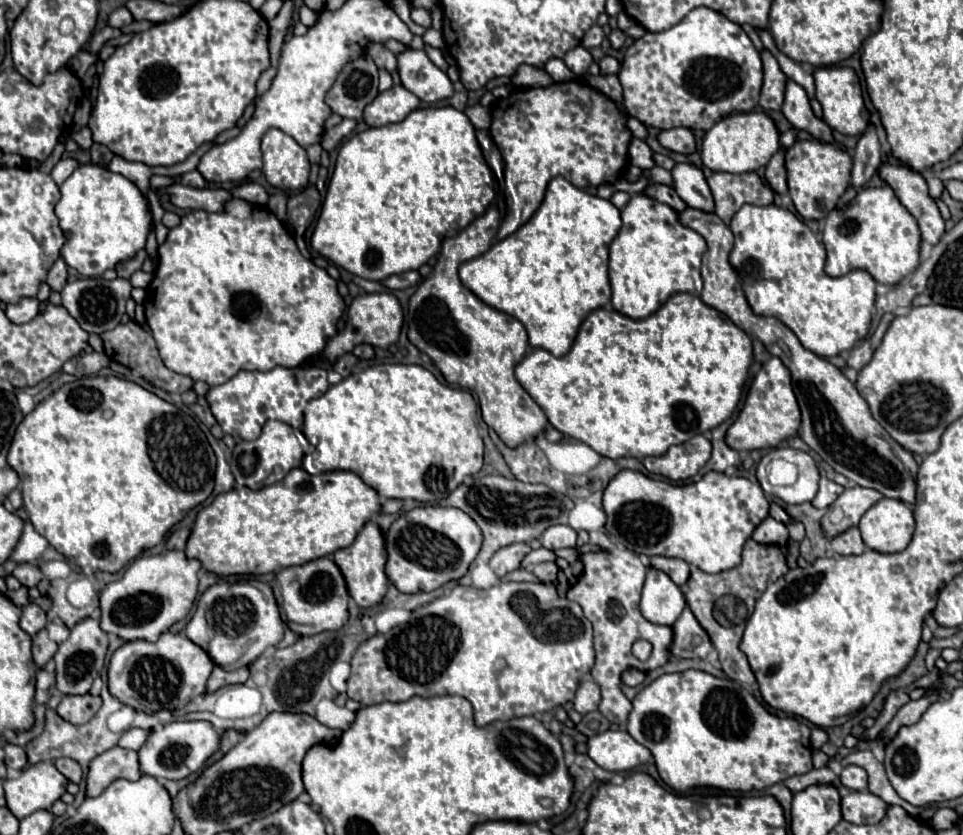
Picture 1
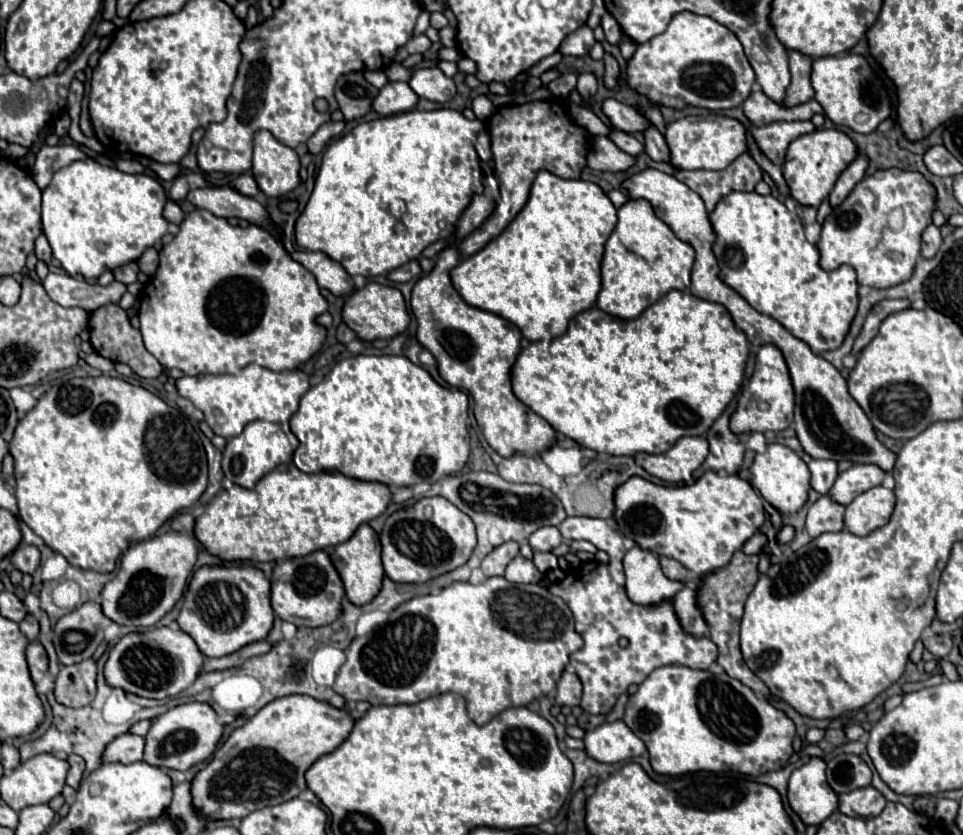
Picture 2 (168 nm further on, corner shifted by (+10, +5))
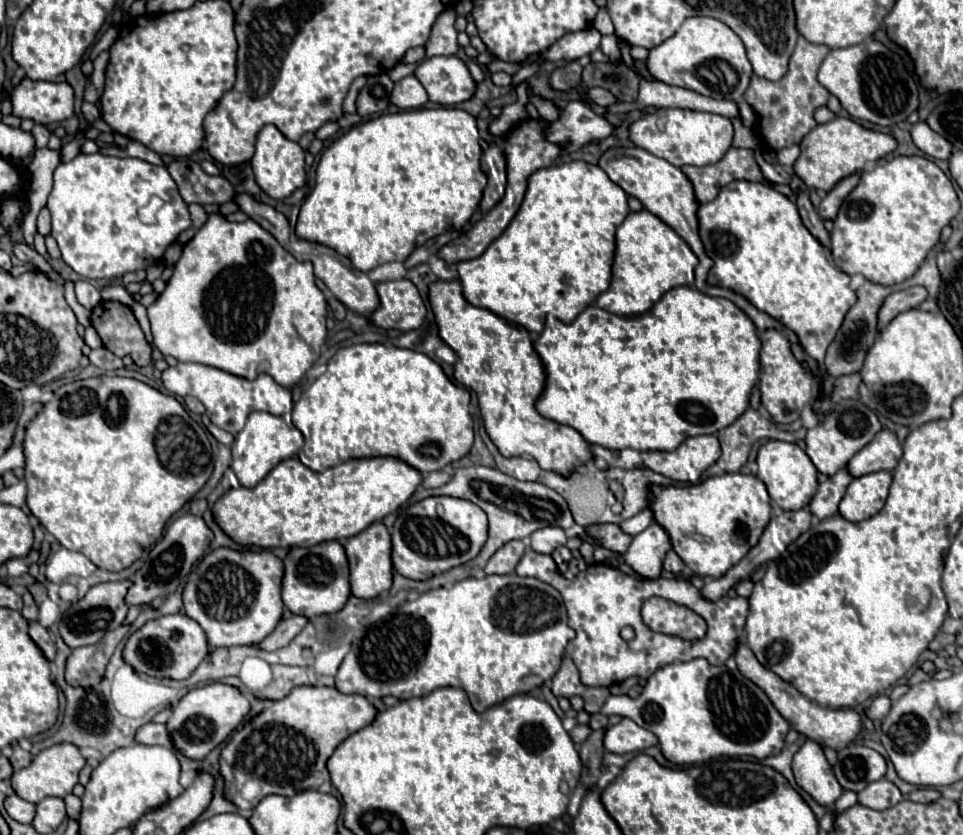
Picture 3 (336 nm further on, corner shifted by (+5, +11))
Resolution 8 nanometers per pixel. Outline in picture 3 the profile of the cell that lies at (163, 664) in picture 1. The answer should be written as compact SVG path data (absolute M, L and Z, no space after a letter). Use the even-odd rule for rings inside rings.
M164 615L160 619L148 621L144 627L134 631L124 647L124 661L138 673L150 677L172 677L172 679L186 679L192 671L204 661L208 655L208 643L202 627L182 615Z

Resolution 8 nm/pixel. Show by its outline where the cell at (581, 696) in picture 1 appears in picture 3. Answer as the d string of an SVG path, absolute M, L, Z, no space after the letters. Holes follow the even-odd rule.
M564 657L560 669L552 679L552 693L556 697L574 697L574 695L580 695L584 689L586 685L580 681L574 661L570 657Z

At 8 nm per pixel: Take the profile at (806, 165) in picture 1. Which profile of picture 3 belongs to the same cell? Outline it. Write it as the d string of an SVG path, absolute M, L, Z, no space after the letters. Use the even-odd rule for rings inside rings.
M836 117L828 123L812 129L802 139L800 147L802 147L802 153L794 165L794 173L810 189L826 193L844 177L860 173L866 167L866 163L874 163L874 161L882 159L884 155L892 153L898 147L898 143L892 135L886 135L886 133L880 133L874 129L866 129L850 117Z

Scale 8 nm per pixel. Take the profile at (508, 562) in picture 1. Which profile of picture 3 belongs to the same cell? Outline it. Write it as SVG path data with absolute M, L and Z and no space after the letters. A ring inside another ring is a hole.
M510 541L502 549L498 549L498 553L494 553L494 557L490 557L484 571L486 571L486 575L514 573L522 555L524 555L524 543L522 541Z

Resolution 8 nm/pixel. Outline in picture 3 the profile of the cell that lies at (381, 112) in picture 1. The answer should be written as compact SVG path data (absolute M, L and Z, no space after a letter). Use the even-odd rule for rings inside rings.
M408 75L394 85L390 101L400 109L418 109L428 101L428 93L414 75Z

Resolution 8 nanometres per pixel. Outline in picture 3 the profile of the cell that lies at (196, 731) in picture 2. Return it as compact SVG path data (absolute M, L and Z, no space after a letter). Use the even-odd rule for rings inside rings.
M208 683L204 687L196 687L188 691L178 705L172 709L172 717L166 723L170 729L170 737L174 737L174 747L190 759L204 759L214 747L224 743L232 731L240 725L240 721L250 711L248 697L232 685L226 683Z

